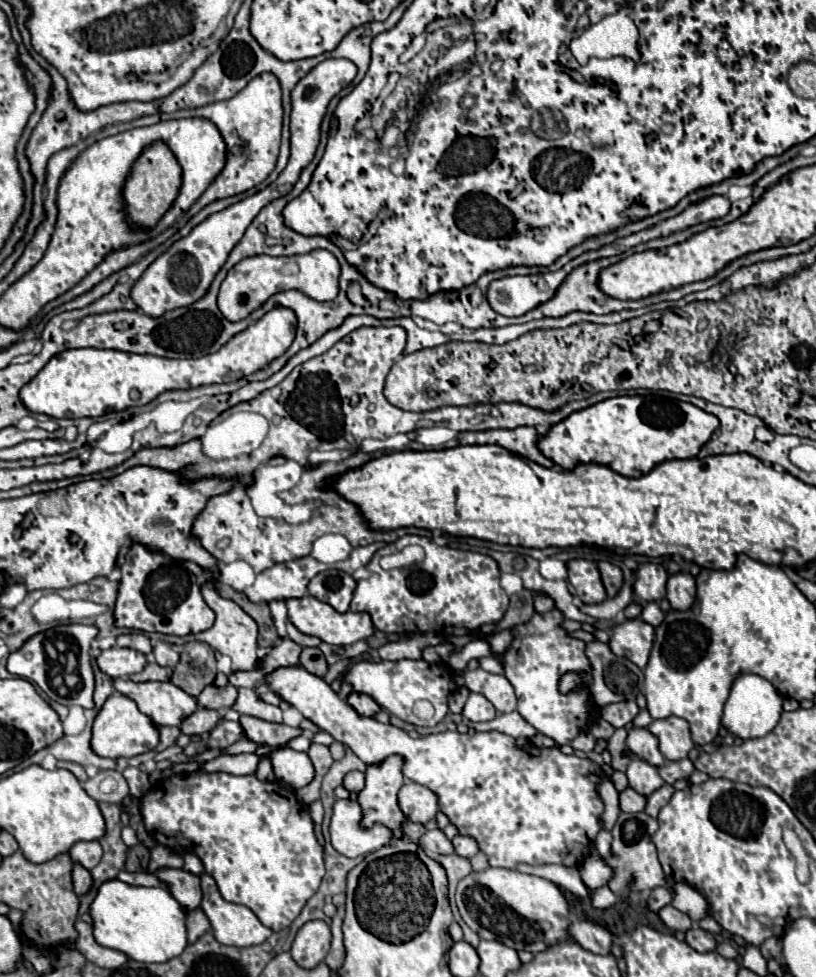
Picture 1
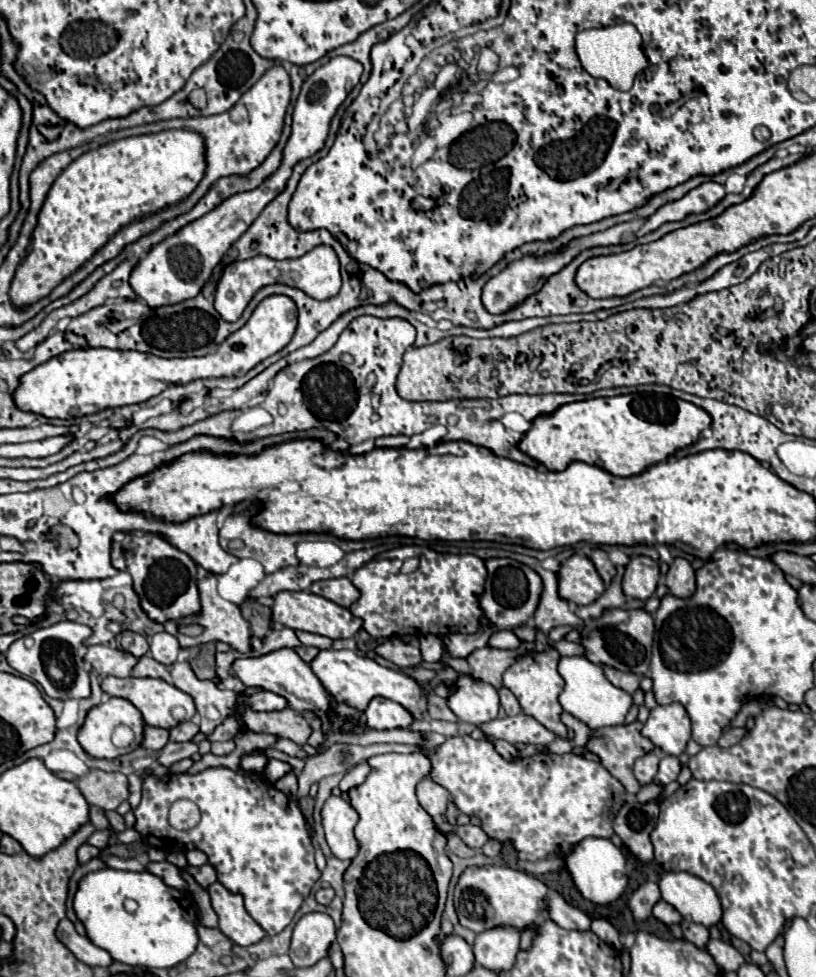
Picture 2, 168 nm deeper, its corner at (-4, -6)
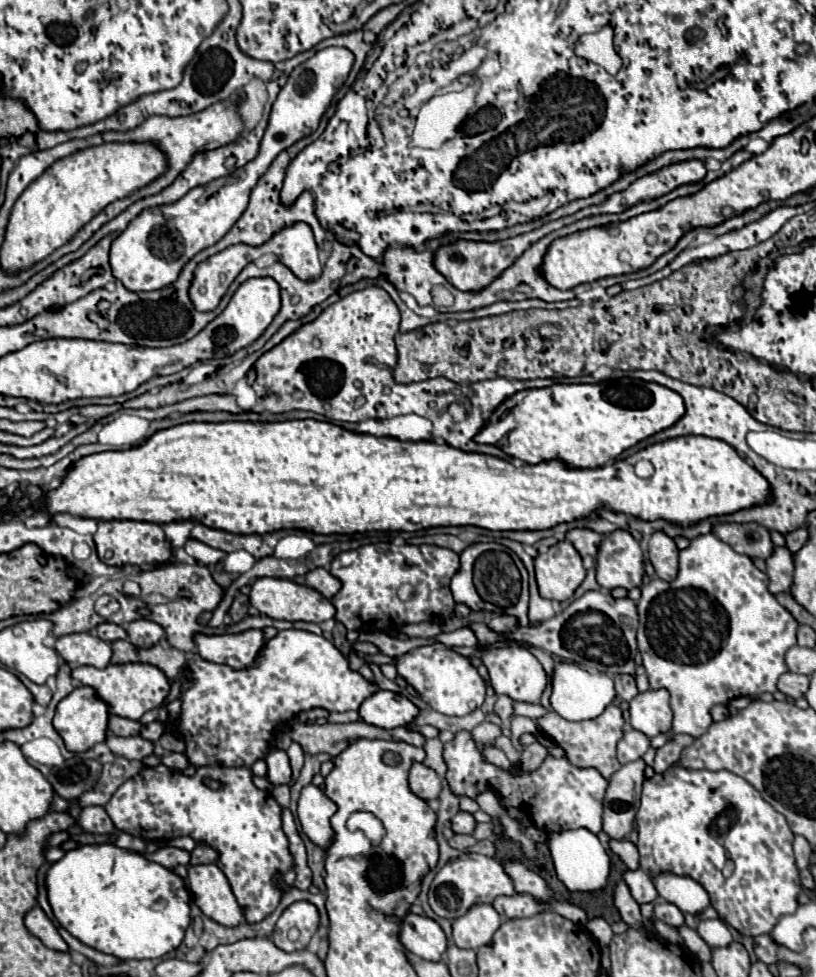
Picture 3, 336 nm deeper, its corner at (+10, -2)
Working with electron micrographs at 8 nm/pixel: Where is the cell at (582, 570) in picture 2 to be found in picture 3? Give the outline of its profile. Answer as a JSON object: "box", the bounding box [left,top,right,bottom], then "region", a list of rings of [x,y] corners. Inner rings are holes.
{"box":[536,541,586,601],"region":[[[560,541],[536,559],[536,581],[544,599],[566,601],[574,595],[586,577],[586,569],[578,551],[570,541]]]}

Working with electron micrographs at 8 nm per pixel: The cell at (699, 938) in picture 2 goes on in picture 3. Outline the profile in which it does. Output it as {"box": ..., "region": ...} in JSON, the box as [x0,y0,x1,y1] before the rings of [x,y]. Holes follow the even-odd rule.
{"box":[654,903,684,927],"region":[[[656,903],[654,905],[654,917],[656,919],[660,919],[660,921],[664,921],[666,925],[672,925],[672,927],[682,927],[684,925],[684,915],[682,915],[682,911],[678,909],[678,907],[674,907],[672,903]]]}

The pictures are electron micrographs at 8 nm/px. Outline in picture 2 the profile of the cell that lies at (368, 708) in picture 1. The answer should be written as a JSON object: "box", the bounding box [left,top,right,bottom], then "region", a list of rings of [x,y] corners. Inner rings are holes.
{"box":[366,699,414,729],"region":[[[372,699],[372,703],[366,709],[366,725],[370,729],[406,729],[412,725],[414,715],[406,711],[400,703],[388,701],[388,699]]]}

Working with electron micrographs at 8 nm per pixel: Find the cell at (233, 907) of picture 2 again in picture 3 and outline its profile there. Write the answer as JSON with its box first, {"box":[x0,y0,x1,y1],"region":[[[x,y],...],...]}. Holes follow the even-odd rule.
{"box":[188,865,244,927],"region":[[[190,865],[188,867],[188,887],[194,903],[202,909],[206,917],[224,925],[236,927],[244,921],[242,909],[230,889],[226,875],[214,865]]]}

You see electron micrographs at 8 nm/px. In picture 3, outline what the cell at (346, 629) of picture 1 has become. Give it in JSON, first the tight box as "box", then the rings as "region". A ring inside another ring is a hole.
{"box":[250,577,334,623],"region":[[[262,577],[252,583],[250,589],[250,603],[266,617],[272,619],[284,619],[284,621],[312,621],[312,623],[324,623],[328,619],[334,619],[334,605],[322,597],[318,591],[298,585],[288,579],[270,579]]]}

